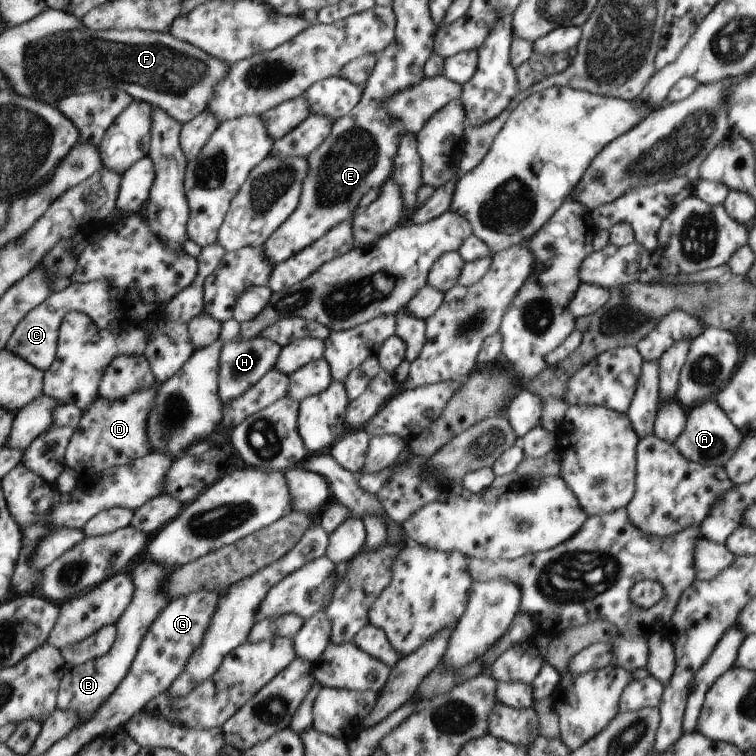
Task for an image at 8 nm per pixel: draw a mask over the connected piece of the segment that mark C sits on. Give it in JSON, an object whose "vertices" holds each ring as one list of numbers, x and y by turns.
{"vertices":[[110,281,70,284,63,291,54,291,44,302,33,308,13,330,6,348,40,370,52,368,60,341,60,328,66,314,78,311,88,315,102,329,126,327,131,305,126,296]]}

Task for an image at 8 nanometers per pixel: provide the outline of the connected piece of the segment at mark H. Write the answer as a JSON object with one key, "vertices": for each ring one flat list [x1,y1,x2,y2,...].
{"vertices":[[264,337,224,343,219,358,219,395,222,402,241,397,255,382,274,369,281,350,279,344]]}

